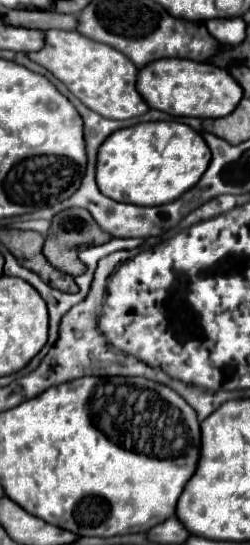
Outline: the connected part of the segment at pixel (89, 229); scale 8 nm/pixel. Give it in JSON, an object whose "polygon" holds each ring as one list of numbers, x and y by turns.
{"polygon":[[73,207,73,209,65,209,61,211,59,215,53,217,51,221,51,229,49,229,49,235,45,239,45,245,43,245,43,255,49,259,49,263,67,273,67,275,79,275,83,273,87,267,83,265,83,261,79,261,79,253,85,249,85,247,91,247,91,245,103,245,107,241,111,241,113,237,105,231,99,229,99,225,91,219,91,213,87,209,79,209,79,207]]}

